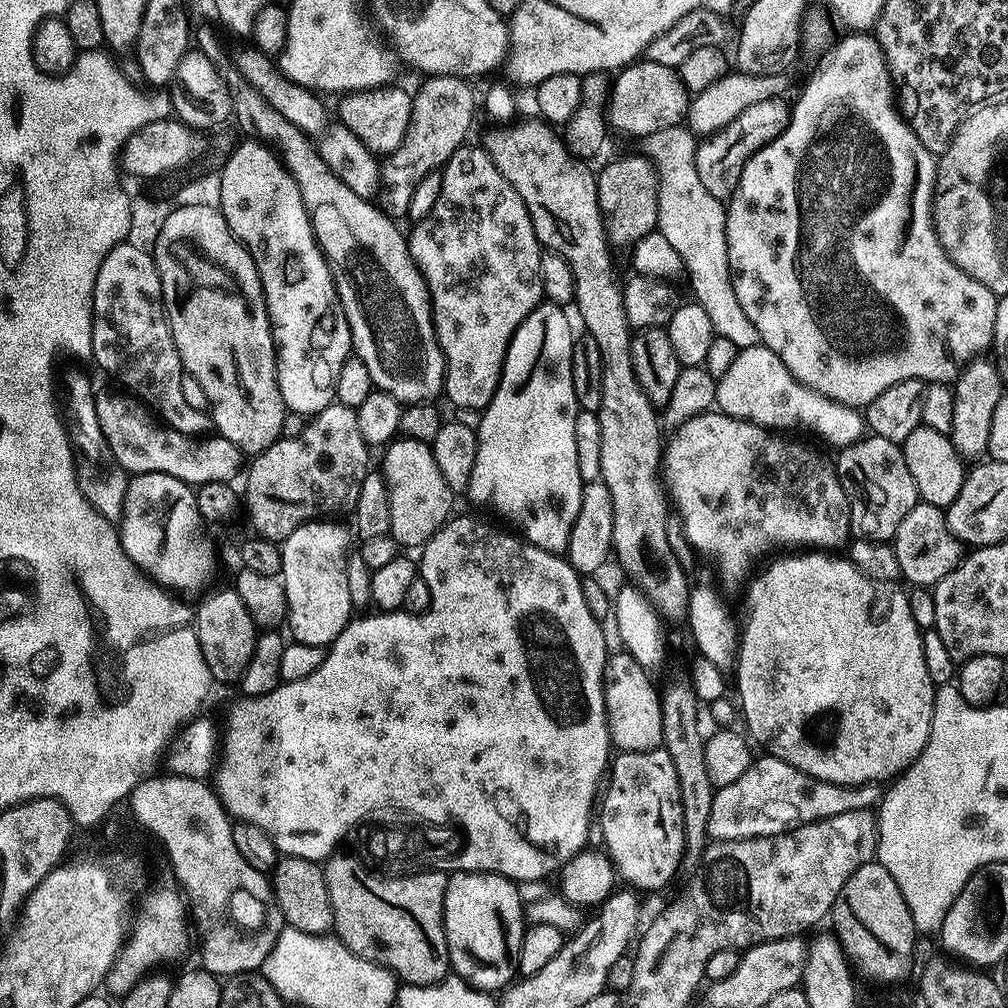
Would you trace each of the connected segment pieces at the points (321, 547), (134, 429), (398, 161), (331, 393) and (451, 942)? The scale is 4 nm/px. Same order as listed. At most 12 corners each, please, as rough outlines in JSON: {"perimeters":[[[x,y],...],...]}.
{"perimeters":[[[309,520],[282,541],[286,628],[330,646],[354,616],[348,532]],[[97,391],[99,425],[129,474],[235,481],[242,453],[184,436],[128,394]],[[428,76],[406,138],[380,167],[378,206],[408,215],[414,186],[465,143],[478,96]],[[259,139],[219,210],[260,275],[285,409],[336,400],[352,335],[298,182]],[[453,872],[444,895],[448,963],[484,993],[518,976],[519,887]]]}

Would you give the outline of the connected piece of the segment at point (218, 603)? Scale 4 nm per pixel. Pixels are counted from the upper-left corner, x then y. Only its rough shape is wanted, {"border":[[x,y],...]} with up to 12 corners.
{"border":[[235,590],[194,610],[213,681],[235,685],[258,629]]}

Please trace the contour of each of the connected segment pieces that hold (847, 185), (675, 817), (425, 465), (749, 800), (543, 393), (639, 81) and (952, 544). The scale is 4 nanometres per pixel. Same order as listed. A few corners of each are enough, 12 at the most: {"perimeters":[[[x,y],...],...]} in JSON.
{"perimeters":[[[848,34],[727,201],[734,294],[863,410],[952,382],[996,297]],[[620,752],[598,808],[619,879],[664,888],[686,851],[674,762]],[[429,445],[383,449],[390,536],[423,549],[453,515]],[[764,754],[716,789],[713,841],[779,836],[877,803]],[[541,302],[466,493],[564,554],[582,502],[574,331]],[[643,58],[619,69],[606,119],[643,138],[677,127],[690,93]],[[918,502],[894,541],[901,577],[934,586],[965,545],[943,507]]]}

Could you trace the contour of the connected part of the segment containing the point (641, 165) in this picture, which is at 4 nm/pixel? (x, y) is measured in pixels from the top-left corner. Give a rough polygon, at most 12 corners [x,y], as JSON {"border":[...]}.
{"border":[[643,155],[599,169],[613,249],[656,228],[656,172]]}

